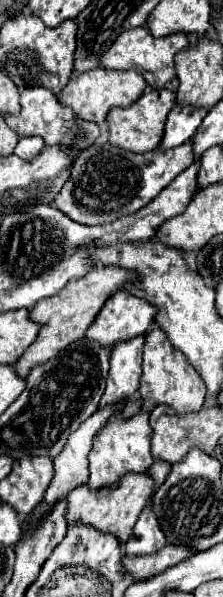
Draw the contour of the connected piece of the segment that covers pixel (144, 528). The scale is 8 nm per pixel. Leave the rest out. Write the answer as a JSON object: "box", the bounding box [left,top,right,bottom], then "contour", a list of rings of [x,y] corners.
{"box":[124,504,166,556],"contour":[[[150,504],[140,514],[132,538],[124,544],[124,550],[128,556],[144,556],[144,554],[156,554],[156,550],[162,550],[166,544],[164,534],[156,522],[156,516],[150,512]]]}

